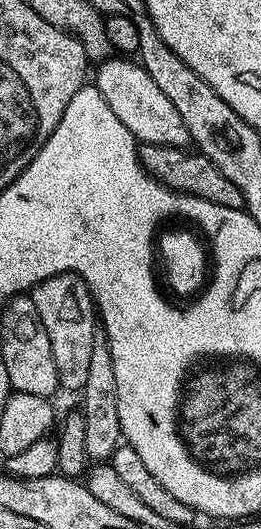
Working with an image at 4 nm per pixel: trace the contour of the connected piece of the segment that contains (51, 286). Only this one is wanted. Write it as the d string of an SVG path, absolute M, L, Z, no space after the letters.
M54 275L31 288L29 294L33 305L37 305L37 314L41 317L41 325L45 325L45 333L49 333L49 345L53 345L53 361L57 361L60 388L64 392L82 392L85 381L88 380L93 331L97 324L91 290L79 275Z

